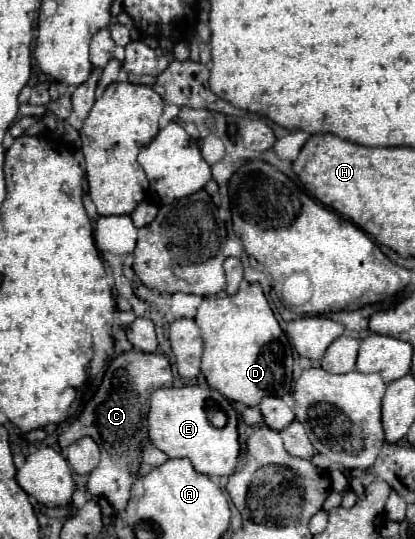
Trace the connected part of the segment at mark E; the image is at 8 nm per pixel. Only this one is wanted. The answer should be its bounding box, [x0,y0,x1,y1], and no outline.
[148,386,238,476]

